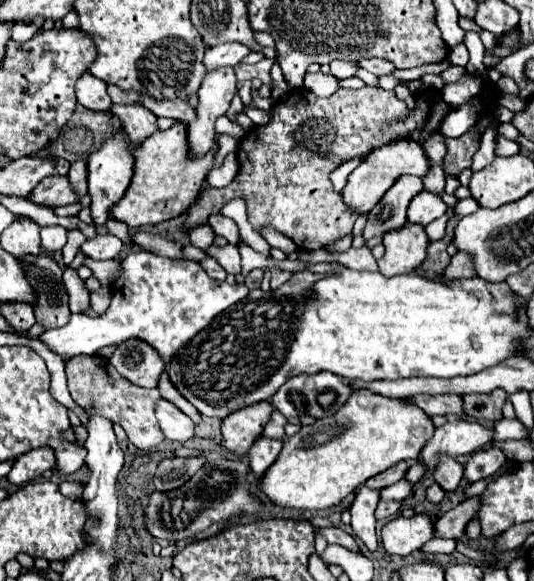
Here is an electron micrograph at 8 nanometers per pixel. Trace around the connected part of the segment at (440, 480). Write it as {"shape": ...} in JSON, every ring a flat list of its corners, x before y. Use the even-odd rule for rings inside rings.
{"shape":[[438,457,438,465,434,467,434,479,444,491,456,491,458,483,462,481,464,467,452,457]]}

